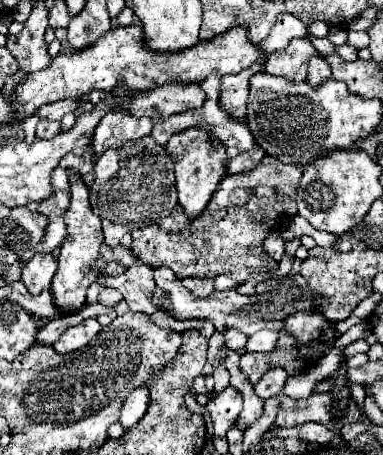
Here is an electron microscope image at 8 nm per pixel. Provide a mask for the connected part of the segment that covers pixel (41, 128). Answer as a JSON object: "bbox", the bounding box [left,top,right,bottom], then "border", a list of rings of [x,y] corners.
{"bbox":[36,119,60,139],"border":[[[40,119],[38,127],[36,127],[36,137],[40,139],[52,139],[56,137],[60,131],[60,121],[48,121],[48,119]]]}

